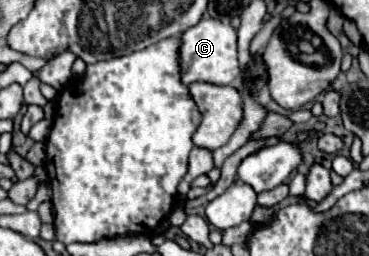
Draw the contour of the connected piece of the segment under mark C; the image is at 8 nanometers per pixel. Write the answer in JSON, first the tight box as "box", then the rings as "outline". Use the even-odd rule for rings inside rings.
{"box":[180,19,238,85],"outline":[[[200,19],[198,25],[186,29],[180,35],[180,73],[182,83],[190,85],[194,81],[206,81],[214,85],[230,85],[238,77],[238,57],[236,57],[236,31],[230,23],[218,19]]]}

